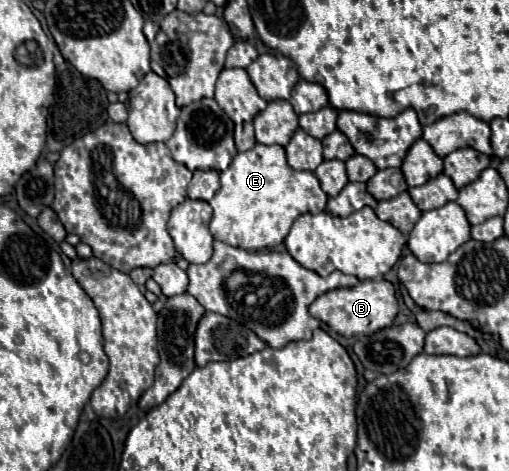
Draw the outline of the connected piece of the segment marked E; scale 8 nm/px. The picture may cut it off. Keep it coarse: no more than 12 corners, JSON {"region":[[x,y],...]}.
{"region":[[282,146],[236,154],[210,232],[244,250],[282,244],[328,202]]}

